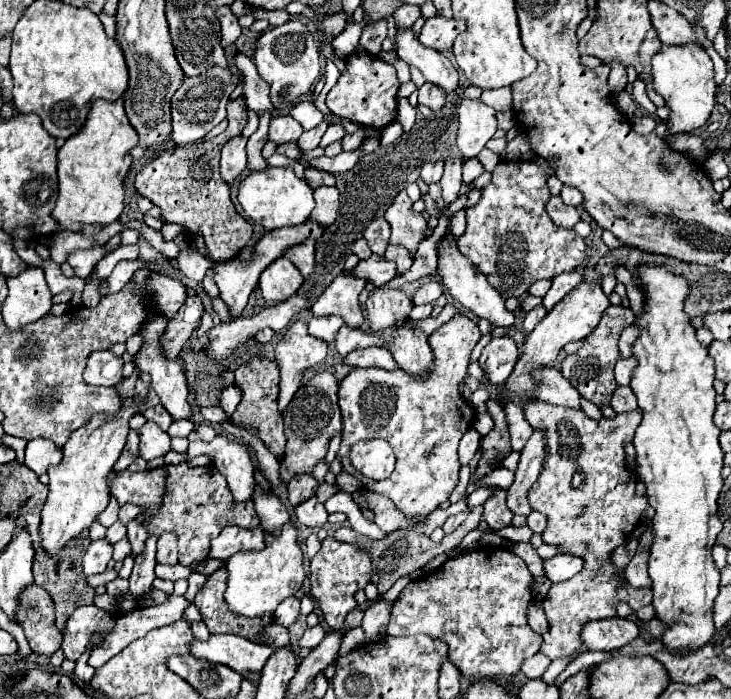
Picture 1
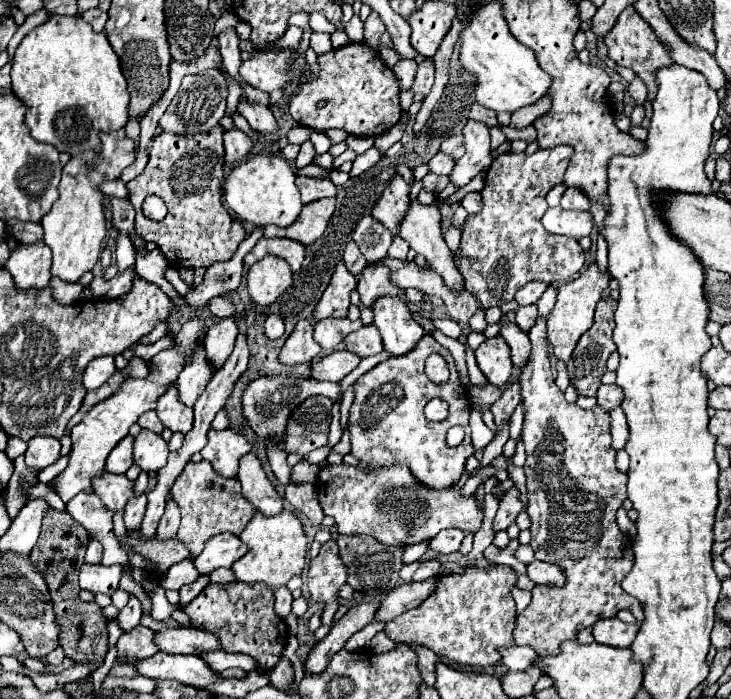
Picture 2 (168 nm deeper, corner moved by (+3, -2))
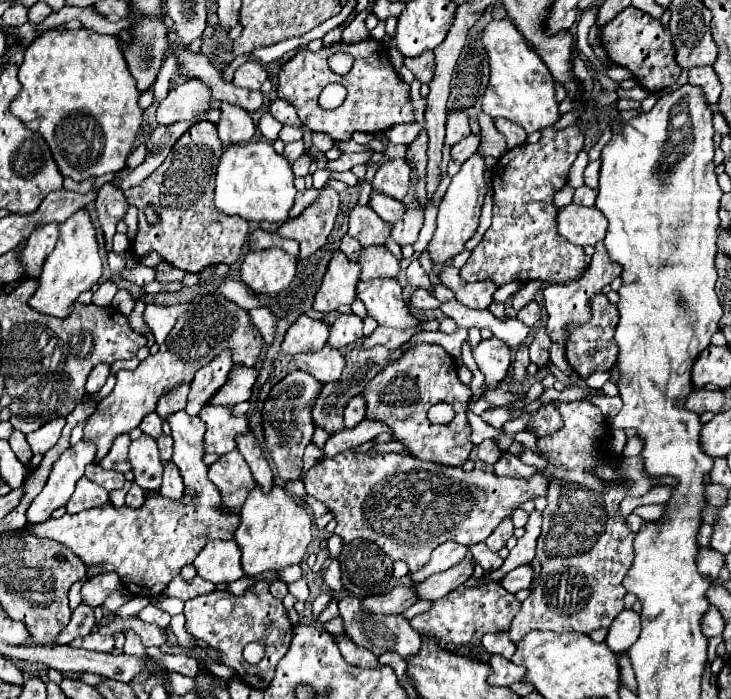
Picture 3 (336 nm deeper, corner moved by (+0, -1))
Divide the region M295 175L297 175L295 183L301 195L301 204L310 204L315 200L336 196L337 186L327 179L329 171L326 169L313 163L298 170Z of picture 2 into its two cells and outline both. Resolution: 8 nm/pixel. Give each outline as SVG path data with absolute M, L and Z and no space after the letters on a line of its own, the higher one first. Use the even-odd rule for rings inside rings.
M313 163L298 170L298 172L295 172L295 175L297 175L297 177L324 178L329 175L329 171Z
M296 177L295 183L300 192L301 204L303 205L322 198L335 197L337 193L337 186L327 177Z

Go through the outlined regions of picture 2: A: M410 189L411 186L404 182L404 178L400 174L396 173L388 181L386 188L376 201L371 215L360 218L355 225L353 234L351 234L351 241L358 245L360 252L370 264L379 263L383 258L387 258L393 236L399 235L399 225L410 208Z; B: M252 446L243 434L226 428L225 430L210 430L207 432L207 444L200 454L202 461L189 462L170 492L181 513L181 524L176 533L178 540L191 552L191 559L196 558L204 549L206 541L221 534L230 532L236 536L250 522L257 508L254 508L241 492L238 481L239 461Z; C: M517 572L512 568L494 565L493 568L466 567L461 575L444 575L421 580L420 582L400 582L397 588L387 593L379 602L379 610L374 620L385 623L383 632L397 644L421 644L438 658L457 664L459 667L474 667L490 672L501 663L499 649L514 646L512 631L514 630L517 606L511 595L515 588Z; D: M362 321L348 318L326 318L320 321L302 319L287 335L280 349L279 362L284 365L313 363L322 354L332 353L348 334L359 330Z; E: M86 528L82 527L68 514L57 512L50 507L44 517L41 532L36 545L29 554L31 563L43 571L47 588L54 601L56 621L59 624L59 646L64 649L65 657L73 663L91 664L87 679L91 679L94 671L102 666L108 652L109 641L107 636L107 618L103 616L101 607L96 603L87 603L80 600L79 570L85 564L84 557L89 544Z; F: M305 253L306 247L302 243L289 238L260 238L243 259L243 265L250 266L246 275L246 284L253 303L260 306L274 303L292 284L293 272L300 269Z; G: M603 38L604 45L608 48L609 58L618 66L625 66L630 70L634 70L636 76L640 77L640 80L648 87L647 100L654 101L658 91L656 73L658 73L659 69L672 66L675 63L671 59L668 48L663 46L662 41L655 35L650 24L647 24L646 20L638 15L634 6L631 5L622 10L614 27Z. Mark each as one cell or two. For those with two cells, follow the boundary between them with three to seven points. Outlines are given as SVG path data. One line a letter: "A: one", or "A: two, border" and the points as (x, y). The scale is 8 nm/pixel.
A: two, border (370, 215), (377, 219), (393, 235)
B: two, border (202, 459), (205, 459), (221, 475), (227, 478), (230, 476), (236, 477)
C: two, border (439, 576), (434, 590), (418, 605), (385, 623)
D: two, border (314, 322), (312, 336), (324, 353)
E: one
F: two, border (250, 266), (264, 255), (273, 254), (281, 257), (293, 271)
G: one

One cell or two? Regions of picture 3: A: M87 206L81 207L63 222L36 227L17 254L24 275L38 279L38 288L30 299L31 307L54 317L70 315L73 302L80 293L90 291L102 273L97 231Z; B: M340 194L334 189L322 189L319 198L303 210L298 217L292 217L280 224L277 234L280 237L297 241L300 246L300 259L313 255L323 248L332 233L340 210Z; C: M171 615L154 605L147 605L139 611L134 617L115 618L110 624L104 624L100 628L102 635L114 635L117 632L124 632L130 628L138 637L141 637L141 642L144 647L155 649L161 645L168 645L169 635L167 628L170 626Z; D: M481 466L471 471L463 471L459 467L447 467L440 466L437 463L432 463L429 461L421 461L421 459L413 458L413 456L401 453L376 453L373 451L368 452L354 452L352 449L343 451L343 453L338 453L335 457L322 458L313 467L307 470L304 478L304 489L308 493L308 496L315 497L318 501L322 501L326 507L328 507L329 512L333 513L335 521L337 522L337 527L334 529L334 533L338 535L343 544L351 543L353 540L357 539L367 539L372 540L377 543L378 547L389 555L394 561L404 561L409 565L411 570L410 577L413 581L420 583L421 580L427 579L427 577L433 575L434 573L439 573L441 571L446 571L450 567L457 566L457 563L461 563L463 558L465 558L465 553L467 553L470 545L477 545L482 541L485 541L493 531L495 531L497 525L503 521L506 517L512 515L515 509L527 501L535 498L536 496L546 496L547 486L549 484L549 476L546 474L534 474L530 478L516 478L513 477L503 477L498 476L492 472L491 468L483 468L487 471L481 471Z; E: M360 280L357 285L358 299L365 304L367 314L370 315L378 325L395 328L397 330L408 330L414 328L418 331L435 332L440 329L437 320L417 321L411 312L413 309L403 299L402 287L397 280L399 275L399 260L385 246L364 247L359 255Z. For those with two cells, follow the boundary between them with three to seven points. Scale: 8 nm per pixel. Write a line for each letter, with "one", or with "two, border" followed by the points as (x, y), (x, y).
A: two, border (58, 222), (58, 237), (51, 252), (44, 261), (38, 278)
B: one
C: two, border (135, 616), (145, 621), (156, 623), (165, 630)
D: two, border (467, 546), (455, 540), (444, 540), (431, 552), (428, 561), (421, 568), (411, 572)
E: two, border (396, 278), (378, 277), (371, 278), (368, 281), (360, 280)

